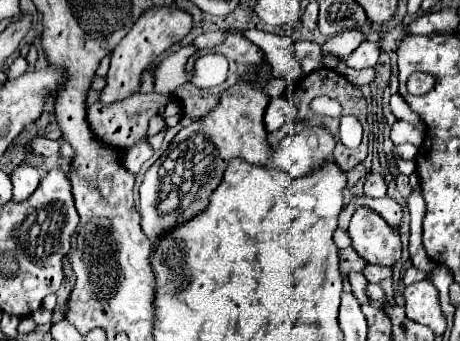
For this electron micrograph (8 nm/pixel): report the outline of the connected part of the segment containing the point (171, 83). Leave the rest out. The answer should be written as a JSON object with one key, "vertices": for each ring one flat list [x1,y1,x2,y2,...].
{"vertices":[[186,45,186,47,180,47,178,51,166,55,154,71,154,75,156,75,156,93,172,95,172,91,176,87,184,85,188,81,188,77,184,73,186,61,196,53,198,53,198,47]]}

